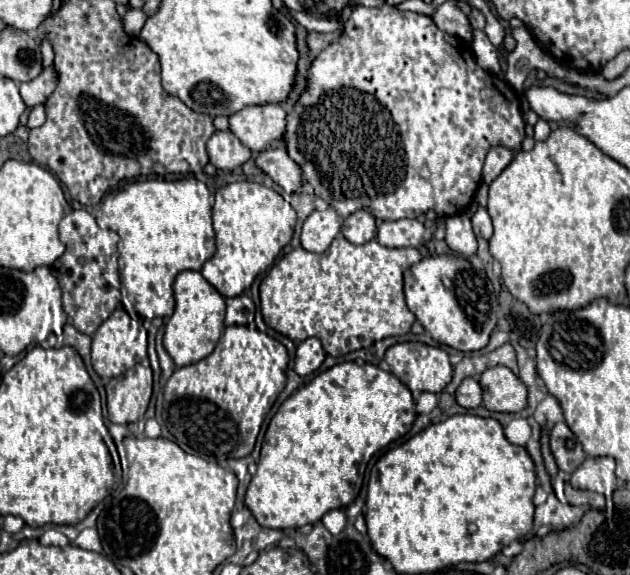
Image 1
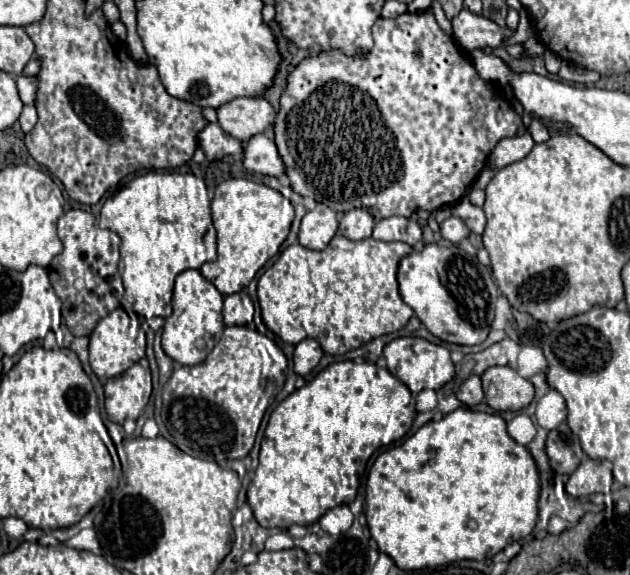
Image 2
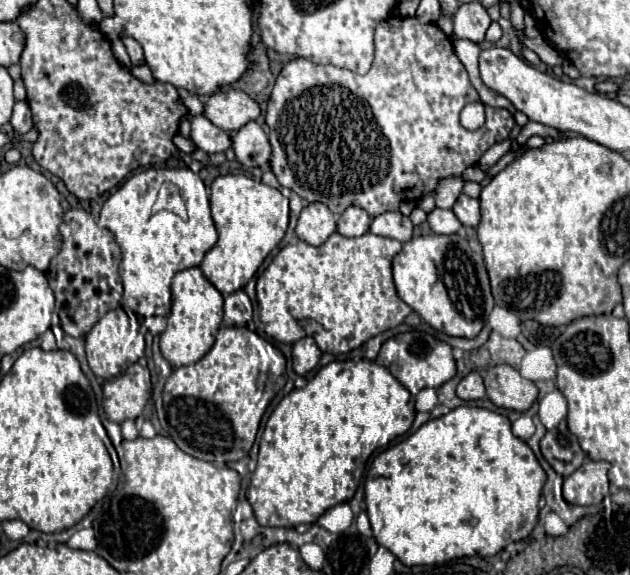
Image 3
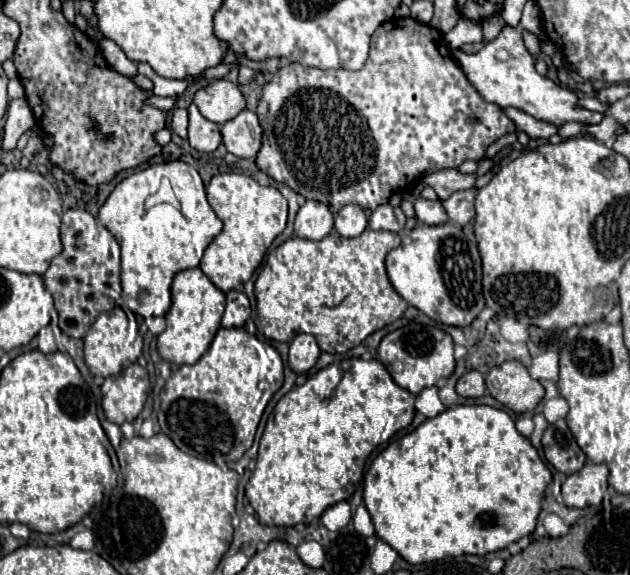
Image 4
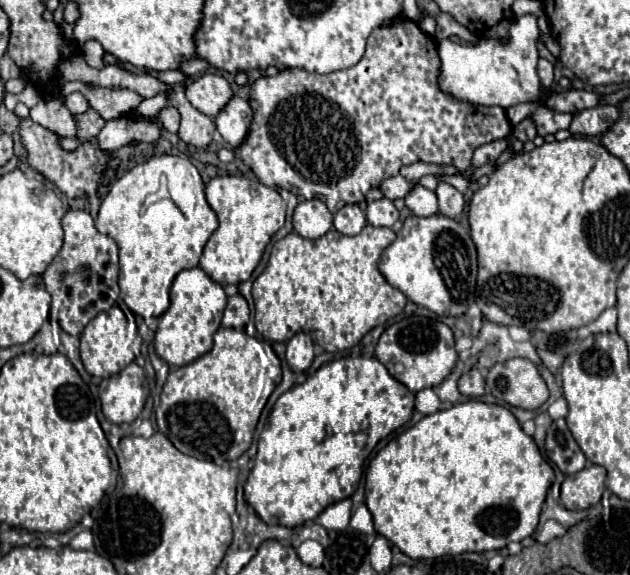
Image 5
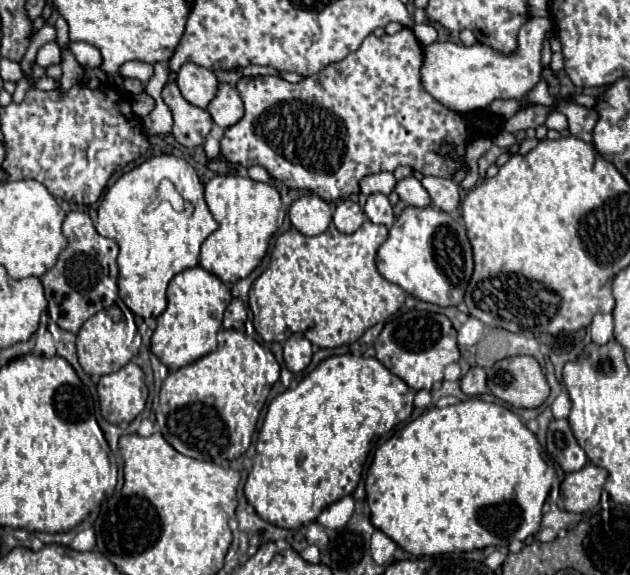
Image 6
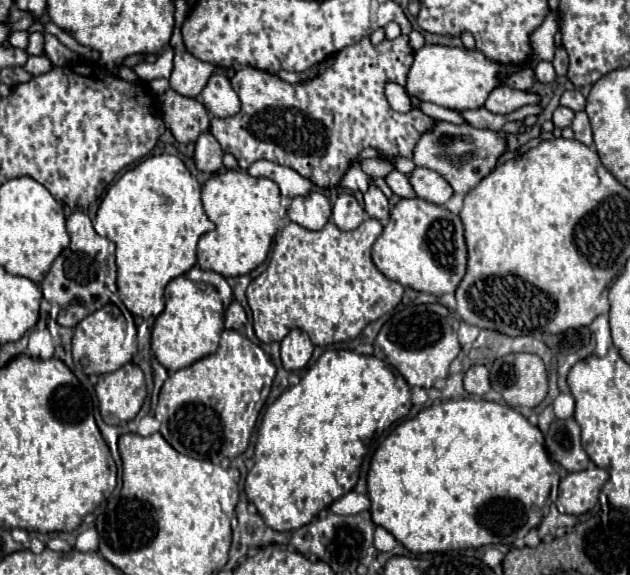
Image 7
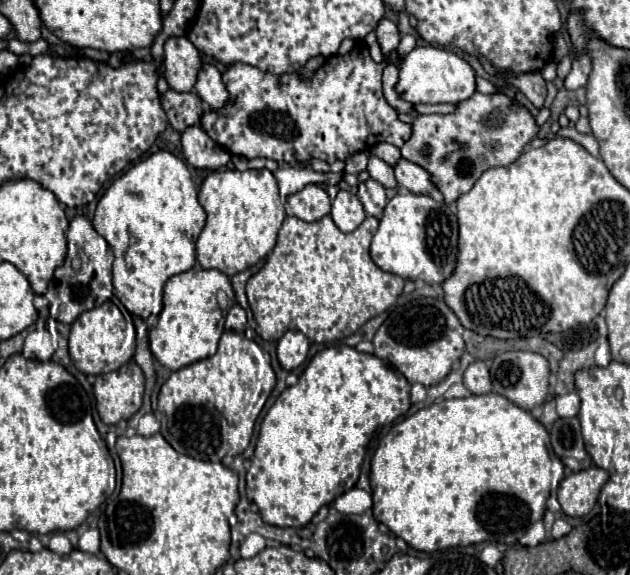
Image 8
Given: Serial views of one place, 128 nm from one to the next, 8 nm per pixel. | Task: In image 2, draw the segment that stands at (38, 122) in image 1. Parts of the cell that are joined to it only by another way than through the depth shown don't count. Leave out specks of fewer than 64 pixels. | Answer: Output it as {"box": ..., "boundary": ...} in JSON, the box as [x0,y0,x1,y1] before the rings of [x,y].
{"box":[20,106,38,132],"boundary":[[[24,106],[22,114],[20,114],[20,126],[24,132],[30,132],[38,122],[38,114],[36,114],[36,106]]]}

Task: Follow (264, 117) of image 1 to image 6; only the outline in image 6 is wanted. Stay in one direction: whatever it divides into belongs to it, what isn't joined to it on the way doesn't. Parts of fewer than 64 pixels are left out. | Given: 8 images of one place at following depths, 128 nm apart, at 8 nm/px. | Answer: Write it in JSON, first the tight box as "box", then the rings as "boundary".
{"box":[178,64,218,108],"boundary":[[[184,64],[178,70],[178,86],[182,96],[190,104],[198,108],[208,108],[208,104],[214,100],[218,92],[218,78],[208,68],[196,64]]]}

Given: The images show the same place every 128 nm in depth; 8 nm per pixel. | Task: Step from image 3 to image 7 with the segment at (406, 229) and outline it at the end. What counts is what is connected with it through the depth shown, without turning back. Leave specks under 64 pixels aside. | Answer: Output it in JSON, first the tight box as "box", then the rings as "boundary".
{"box":[364,186,390,224],"boundary":[[[370,186],[368,192],[364,194],[364,210],[368,212],[370,218],[380,220],[382,224],[388,222],[388,216],[390,216],[388,198],[382,194],[382,190],[378,186]]]}

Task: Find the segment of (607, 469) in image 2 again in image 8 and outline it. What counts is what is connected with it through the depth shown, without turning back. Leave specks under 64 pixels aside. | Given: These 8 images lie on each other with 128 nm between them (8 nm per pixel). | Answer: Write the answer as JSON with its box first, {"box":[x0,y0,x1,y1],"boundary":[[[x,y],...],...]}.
{"box":[558,466,608,516],"boundary":[[[592,466],[582,472],[568,474],[558,488],[558,502],[566,516],[586,516],[608,480],[608,472]]]}

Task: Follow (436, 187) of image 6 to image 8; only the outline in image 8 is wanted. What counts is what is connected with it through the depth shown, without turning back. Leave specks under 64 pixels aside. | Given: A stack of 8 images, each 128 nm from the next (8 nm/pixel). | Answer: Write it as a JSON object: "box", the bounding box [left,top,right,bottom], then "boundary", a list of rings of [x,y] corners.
{"box":[394,160,436,194],"boundary":[[[400,160],[394,166],[396,172],[396,180],[398,186],[410,190],[412,194],[430,194],[432,190],[436,190],[436,184],[432,182],[432,176],[418,164],[408,162],[408,160]]]}

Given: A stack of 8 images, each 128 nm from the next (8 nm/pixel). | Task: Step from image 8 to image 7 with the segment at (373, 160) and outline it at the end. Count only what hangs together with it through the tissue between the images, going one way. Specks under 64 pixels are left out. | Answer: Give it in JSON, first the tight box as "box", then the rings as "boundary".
{"box":[384,170,416,198],"boundary":[[[394,170],[384,180],[386,180],[386,184],[392,188],[392,192],[396,196],[400,196],[400,198],[416,198],[416,192],[414,192],[414,188],[412,188],[412,184],[410,184],[406,174]]]}

